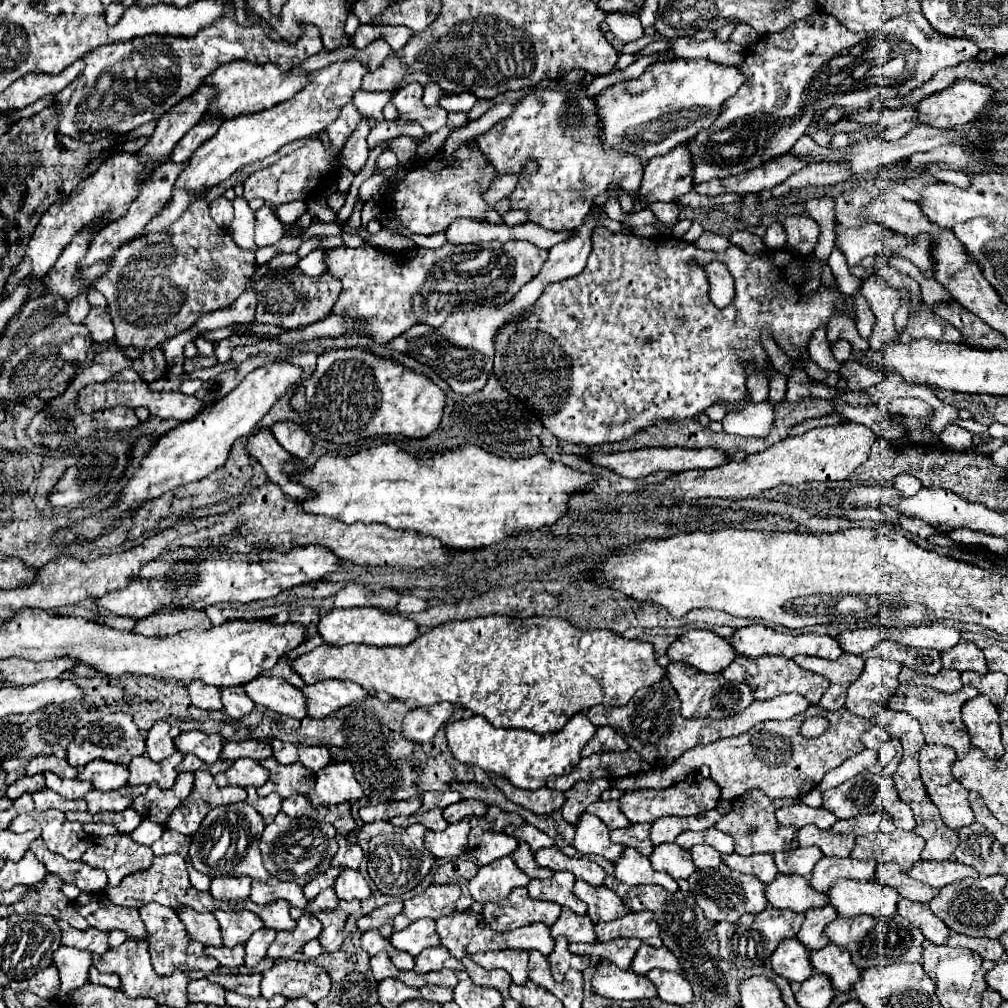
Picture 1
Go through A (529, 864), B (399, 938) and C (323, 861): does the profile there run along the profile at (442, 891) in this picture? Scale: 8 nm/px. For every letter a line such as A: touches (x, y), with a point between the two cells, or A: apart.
A: apart
B: touches (413, 922)
C: apart

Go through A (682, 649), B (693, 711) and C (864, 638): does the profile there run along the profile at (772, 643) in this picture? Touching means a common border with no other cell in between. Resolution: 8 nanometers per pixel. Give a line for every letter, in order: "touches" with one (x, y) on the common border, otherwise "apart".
A: touches (732, 647)
B: apart
C: touches (839, 644)

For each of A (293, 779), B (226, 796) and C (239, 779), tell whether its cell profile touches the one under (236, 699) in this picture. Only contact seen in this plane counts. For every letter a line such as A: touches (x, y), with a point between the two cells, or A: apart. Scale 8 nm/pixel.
A: apart
B: apart
C: apart

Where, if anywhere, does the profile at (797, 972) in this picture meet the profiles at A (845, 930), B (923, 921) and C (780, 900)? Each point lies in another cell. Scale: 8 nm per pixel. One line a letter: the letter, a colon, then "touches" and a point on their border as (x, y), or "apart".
A: apart
B: apart
C: apart

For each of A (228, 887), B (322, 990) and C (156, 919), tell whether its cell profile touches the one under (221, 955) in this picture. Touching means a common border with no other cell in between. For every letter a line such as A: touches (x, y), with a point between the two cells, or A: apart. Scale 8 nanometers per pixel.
A: apart
B: apart
C: touches (211, 956)

